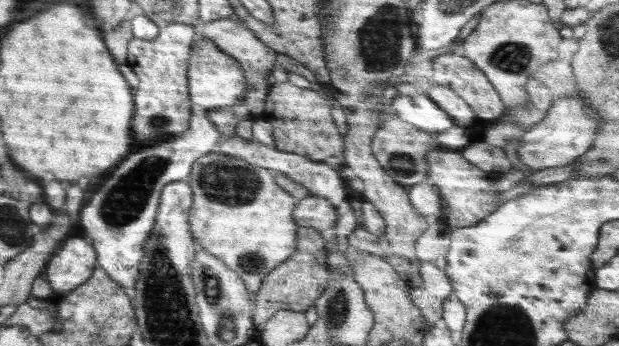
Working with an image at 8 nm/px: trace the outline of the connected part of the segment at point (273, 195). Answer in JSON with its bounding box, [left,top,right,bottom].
[187,153,299,298]

